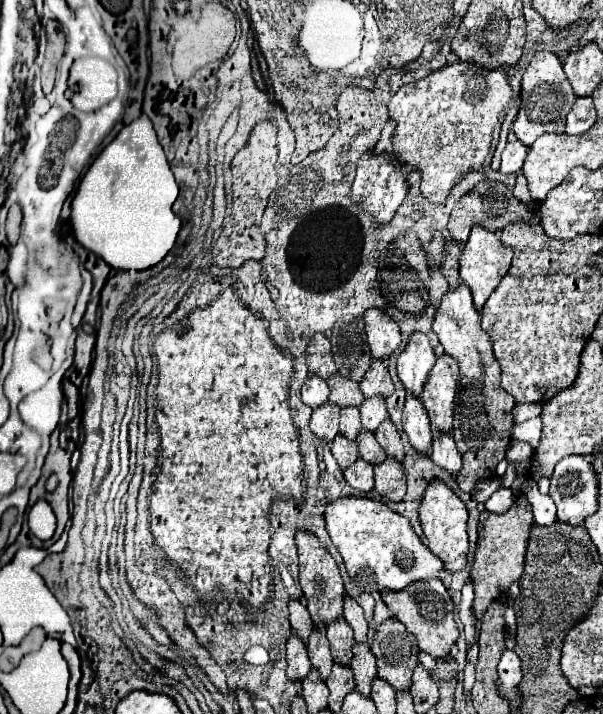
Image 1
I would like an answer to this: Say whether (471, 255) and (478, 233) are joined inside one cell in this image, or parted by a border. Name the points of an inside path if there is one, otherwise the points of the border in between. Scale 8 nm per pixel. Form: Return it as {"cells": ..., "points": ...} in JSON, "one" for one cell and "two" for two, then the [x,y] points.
{"cells":"one","points":[[476,244]]}

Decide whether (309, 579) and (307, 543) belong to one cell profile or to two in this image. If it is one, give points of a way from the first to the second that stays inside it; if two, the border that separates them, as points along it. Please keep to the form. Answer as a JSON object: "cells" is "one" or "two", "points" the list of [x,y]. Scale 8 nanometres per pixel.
{"cells":"one","points":[[311,561]]}

